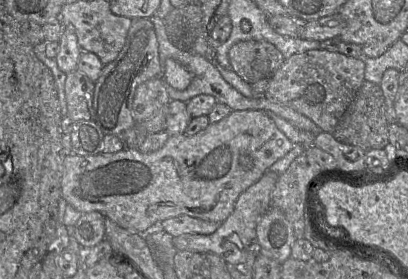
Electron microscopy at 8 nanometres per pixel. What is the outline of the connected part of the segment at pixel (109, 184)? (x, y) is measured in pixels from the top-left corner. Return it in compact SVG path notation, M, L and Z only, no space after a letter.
M235 110L193 136L184 133L170 136L163 147L152 153L125 148L113 154L69 154L63 161L61 194L63 200L79 212L99 212L122 228L142 235L147 235L162 221L180 215L222 223L233 212L240 194L260 180L293 146L265 111Z

